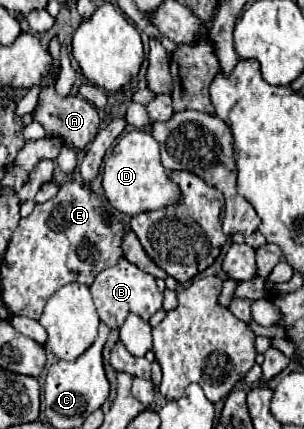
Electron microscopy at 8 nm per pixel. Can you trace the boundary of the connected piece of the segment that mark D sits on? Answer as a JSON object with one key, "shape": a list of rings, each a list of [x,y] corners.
{"shape":[[[131,129],[119,137],[111,157],[105,161],[103,191],[113,209],[131,217],[175,205],[181,199],[179,187],[169,179],[165,167],[161,165],[159,143],[153,139],[151,133],[141,129]]]}

